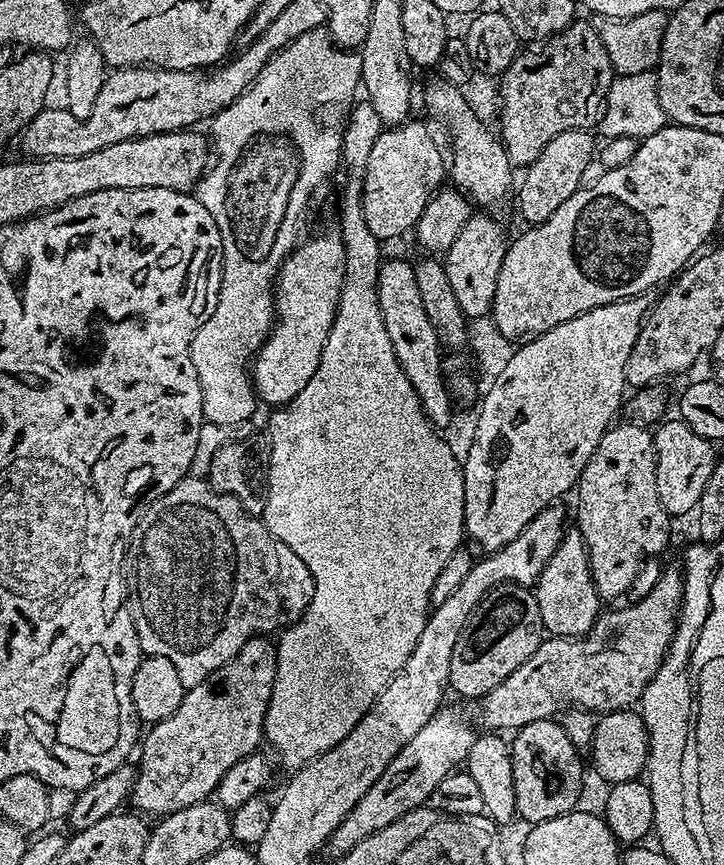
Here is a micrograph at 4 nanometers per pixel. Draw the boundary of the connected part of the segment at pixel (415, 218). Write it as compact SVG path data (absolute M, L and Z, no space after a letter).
M412 118L399 126L388 126L381 130L378 138L374 138L370 158L366 158L366 174L362 182L362 214L365 215L366 226L370 226L374 238L388 242L388 240L398 239L403 232L411 233L422 218L426 206L440 191L445 180L445 153L444 156L440 153L431 130L422 121Z

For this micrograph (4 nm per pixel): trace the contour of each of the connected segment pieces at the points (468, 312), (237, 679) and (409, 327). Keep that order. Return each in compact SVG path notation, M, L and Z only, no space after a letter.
M473 214L462 226L458 238L454 238L454 246L443 253L442 263L446 270L446 278L454 289L454 298L458 298L458 306L462 306L465 316L487 317L492 311L494 290L498 290L498 270L502 270L502 258L509 241L504 240L504 228L496 220L488 216Z
M267 635L252 636L246 642L246 646L242 646L242 650L238 650L238 654L234 654L234 658L230 658L230 662L226 662L226 666L222 666L214 674L210 674L210 678L206 678L198 686L187 689L182 698L182 706L178 706L178 710L174 710L174 714L170 714L170 718L166 718L162 722L151 725L147 729L148 732L143 733L142 747L140 752L140 764L136 768L136 781L132 784L132 794L130 804L137 813L157 812L157 817L163 818L174 814L178 810L186 810L186 806L194 806L195 804L203 804L215 793L218 782L222 778L222 774L226 774L226 770L230 770L230 766L234 766L240 760L253 755L257 751L256 748L262 744L264 740L264 723L266 722L266 710L270 706L270 694L274 690L274 678L276 677L276 644L273 643Z
M385 259L381 263L378 274L378 306L382 310L382 322L386 322L386 334L390 334L390 346L394 346L394 354L406 378L410 378L410 386L414 386L426 418L433 428L444 430L452 420L454 401L452 393L448 391L444 360L440 357L442 345L438 334L434 334L434 326L426 314L425 304L422 303L411 259Z

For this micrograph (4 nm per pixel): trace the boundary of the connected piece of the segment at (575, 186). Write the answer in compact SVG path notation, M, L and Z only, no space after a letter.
M582 128L566 130L558 134L558 138L546 142L542 154L538 154L534 163L528 165L523 173L524 181L518 184L520 216L525 220L525 225L546 222L550 214L554 214L554 210L558 210L558 206L562 206L562 202L566 202L566 198L570 198L570 194L574 194L585 183L584 175L592 160L594 164L598 152L598 144L592 141L592 135L591 131Z

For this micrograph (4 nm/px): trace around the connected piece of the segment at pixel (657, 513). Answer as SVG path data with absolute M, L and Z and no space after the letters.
M635 422L613 423L604 433L598 450L586 462L580 475L580 483L574 489L576 496L575 527L582 534L588 551L590 574L594 580L596 593L601 601L608 602L615 596L624 596L632 588L636 575L644 560L656 556L668 544L668 523L670 517L658 498L656 485L656 451L652 441L653 433L643 424Z

